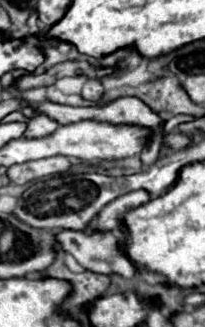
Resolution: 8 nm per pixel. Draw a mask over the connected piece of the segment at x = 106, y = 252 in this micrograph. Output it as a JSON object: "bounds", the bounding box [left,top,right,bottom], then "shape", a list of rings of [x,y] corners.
{"bounds":[57,231,137,279],"shape":[[[61,231],[57,235],[57,243],[63,251],[71,253],[79,265],[83,265],[89,271],[113,275],[119,273],[125,279],[131,279],[137,269],[127,261],[127,253],[119,249],[119,241],[123,241],[123,233],[109,231],[99,233],[93,231],[91,235],[85,231]]]}

